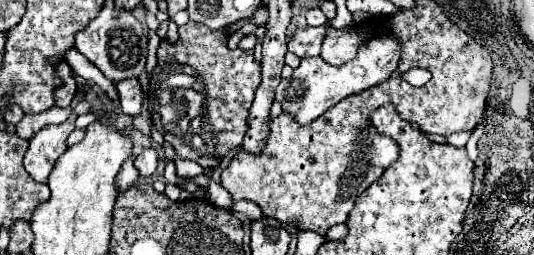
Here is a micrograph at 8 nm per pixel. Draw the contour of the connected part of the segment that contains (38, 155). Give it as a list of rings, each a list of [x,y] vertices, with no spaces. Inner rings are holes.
[[[79,101],[79,105],[71,111],[69,119],[61,125],[47,125],[43,127],[29,143],[23,164],[25,170],[35,181],[47,183],[47,177],[53,169],[57,159],[67,150],[67,138],[75,129],[75,119],[81,113],[87,113],[91,105],[87,101]]]

